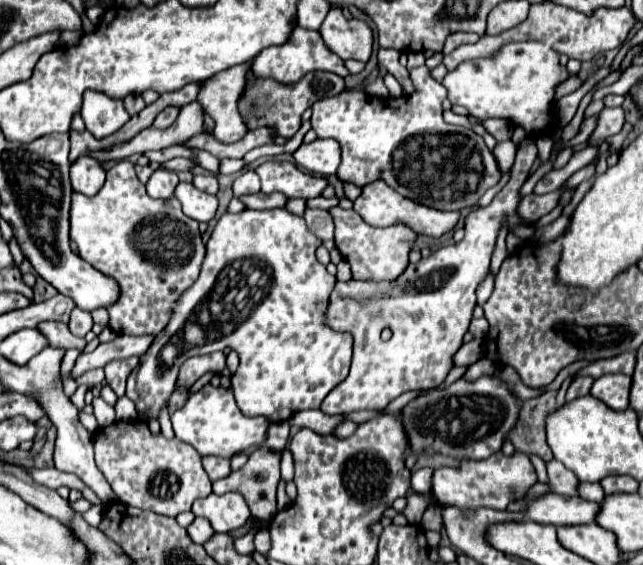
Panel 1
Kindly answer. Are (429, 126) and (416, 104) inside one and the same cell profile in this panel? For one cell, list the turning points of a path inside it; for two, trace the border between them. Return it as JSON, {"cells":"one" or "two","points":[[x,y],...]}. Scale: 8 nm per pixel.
{"cells":"one","points":[[425,114]]}

